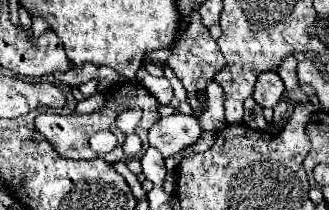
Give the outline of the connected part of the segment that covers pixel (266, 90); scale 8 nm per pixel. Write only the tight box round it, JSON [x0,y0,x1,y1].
[253,73,285,107]

